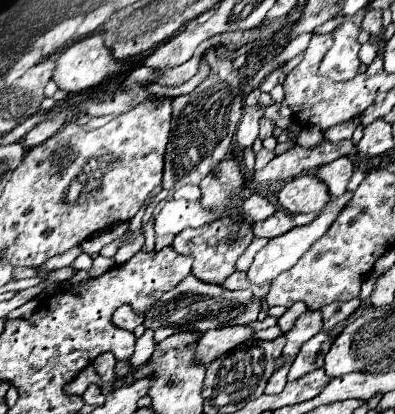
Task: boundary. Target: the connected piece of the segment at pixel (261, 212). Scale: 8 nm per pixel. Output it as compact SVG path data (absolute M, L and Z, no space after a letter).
M253 193L251 197L245 199L245 203L243 203L243 211L245 211L245 215L249 215L253 221L263 221L265 217L271 217L277 209L275 209L273 203L267 201L263 195Z

